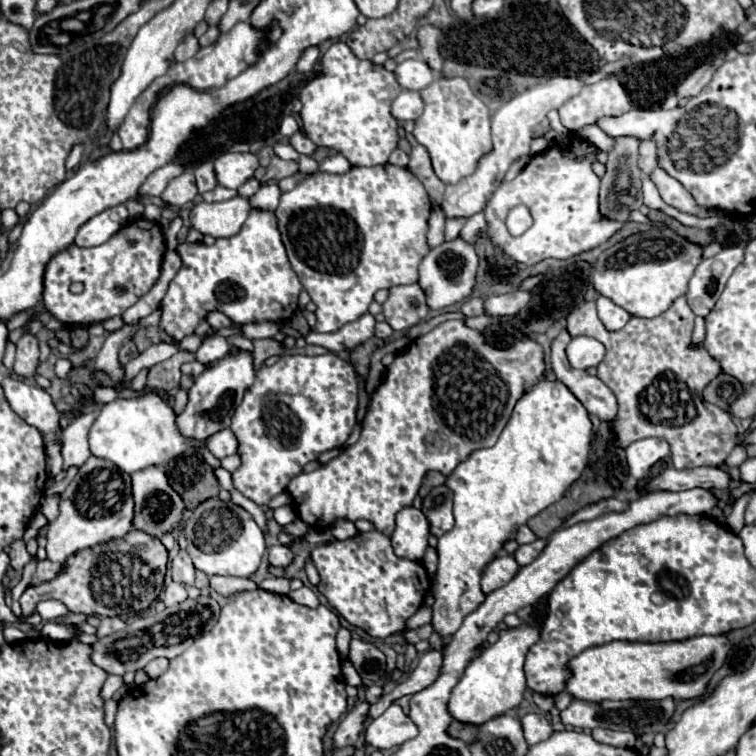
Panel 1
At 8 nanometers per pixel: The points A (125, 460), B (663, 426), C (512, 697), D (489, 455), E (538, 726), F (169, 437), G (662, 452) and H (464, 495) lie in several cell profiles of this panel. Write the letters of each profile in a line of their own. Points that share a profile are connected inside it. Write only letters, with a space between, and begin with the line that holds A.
A F
B
C
D H
E
G

